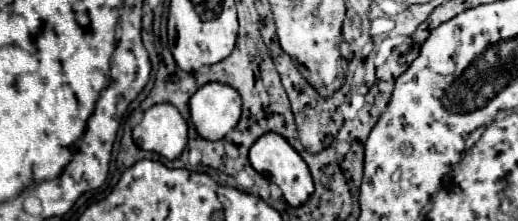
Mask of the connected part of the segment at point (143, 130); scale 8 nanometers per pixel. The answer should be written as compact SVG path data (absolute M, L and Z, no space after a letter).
M153 105L133 129L133 141L145 151L177 159L187 145L187 123L173 105Z

